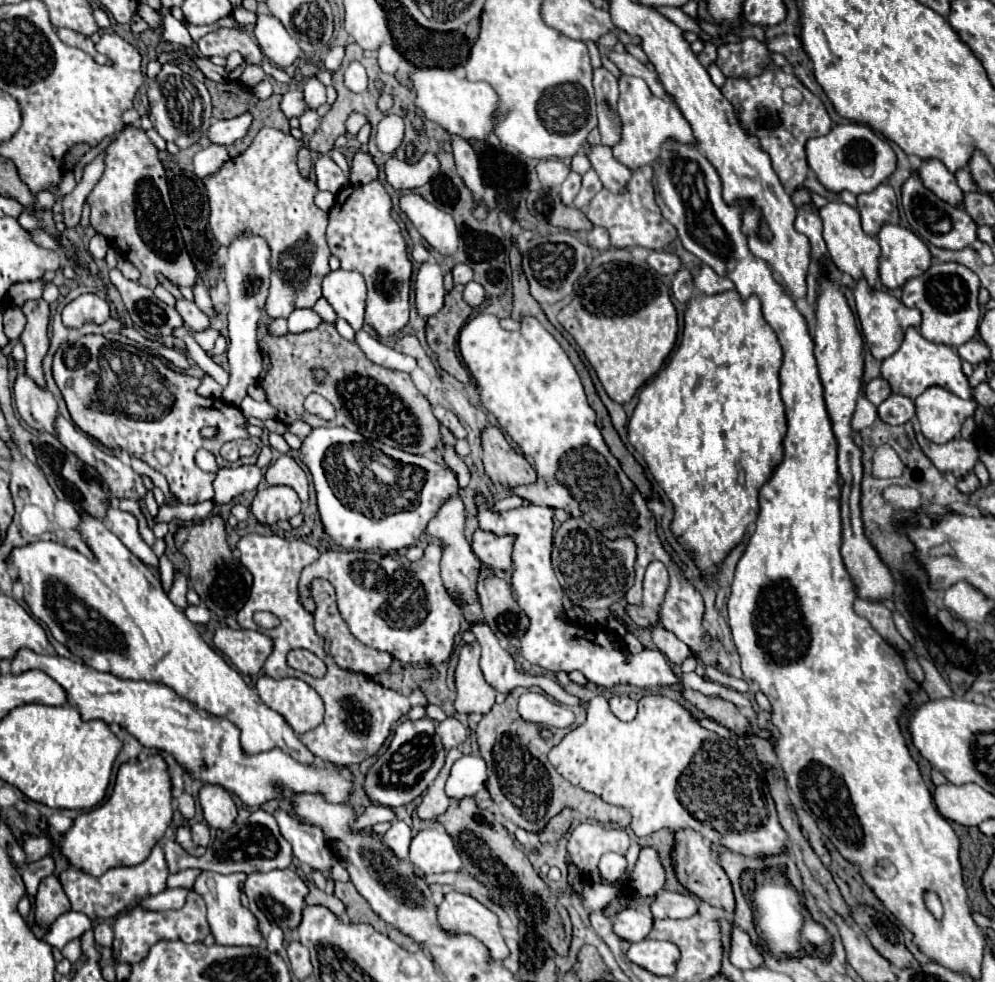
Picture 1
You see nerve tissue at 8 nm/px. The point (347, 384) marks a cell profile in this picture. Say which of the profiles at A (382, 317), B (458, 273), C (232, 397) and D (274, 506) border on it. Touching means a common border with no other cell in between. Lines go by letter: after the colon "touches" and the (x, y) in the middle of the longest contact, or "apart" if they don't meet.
A: apart
B: apart
C: touches (260, 353)
D: apart

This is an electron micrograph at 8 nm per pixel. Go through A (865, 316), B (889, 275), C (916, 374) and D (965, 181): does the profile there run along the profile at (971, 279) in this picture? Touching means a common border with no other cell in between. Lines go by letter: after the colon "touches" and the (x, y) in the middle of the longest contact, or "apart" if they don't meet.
A: touches (912, 307)
B: touches (915, 276)
C: touches (935, 341)
D: apart

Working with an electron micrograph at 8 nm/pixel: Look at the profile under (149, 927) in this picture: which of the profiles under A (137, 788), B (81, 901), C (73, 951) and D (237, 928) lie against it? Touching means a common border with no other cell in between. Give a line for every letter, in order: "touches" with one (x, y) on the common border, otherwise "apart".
A: apart
B: touches (124, 912)
C: apart
D: touches (205, 908)

